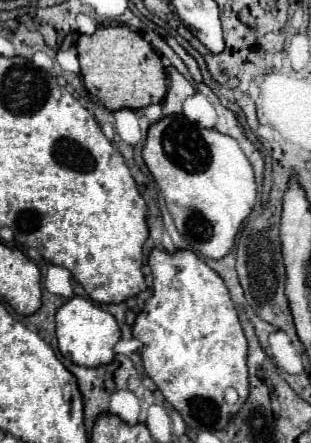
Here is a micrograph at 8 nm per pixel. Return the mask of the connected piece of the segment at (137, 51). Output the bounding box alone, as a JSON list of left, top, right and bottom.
[76,26,166,110]

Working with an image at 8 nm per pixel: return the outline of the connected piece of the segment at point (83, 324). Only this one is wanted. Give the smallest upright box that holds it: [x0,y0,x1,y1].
[56,296,120,368]

